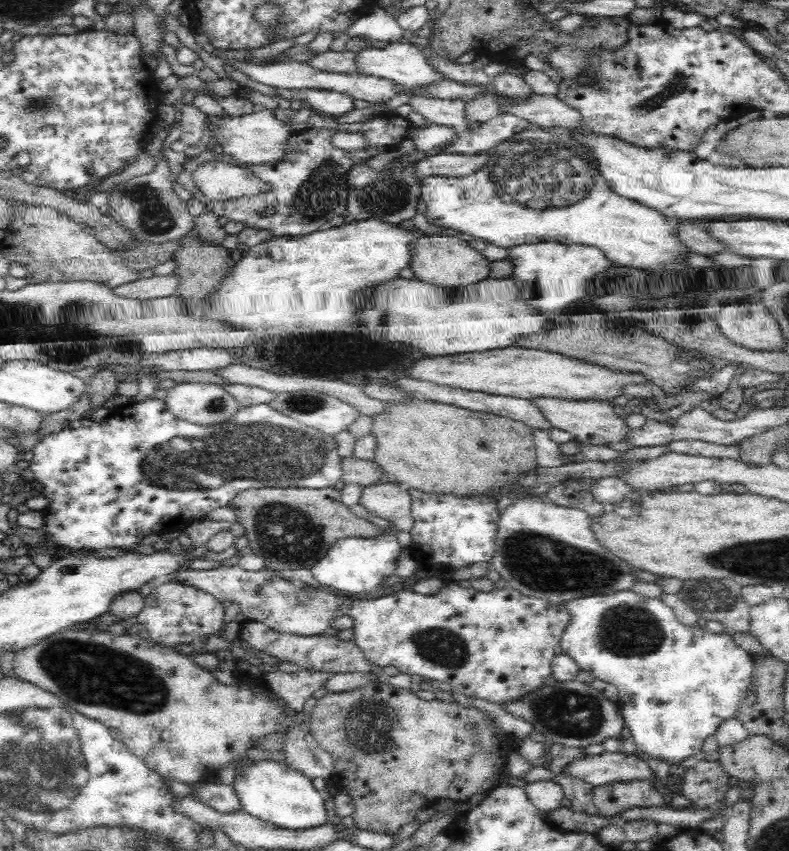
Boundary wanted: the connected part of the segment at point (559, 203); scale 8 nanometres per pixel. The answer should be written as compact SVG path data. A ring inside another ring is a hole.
M529 124L526 130L516 134L513 138L510 138L507 142L502 142L495 149L492 149L492 159L487 162L484 167L481 168L477 174L466 175L463 178L447 178L447 177L429 177L423 180L421 186L420 196L426 203L428 211L425 214L428 223L436 225L438 227L444 227L444 229L452 229L462 234L470 234L476 238L482 238L494 246L500 248L510 248L512 245L519 244L536 244L539 242L557 242L564 246L572 244L580 244L584 246L594 246L598 250L603 251L603 255L615 264L626 264L626 266L634 266L634 268L652 268L652 270L662 270L664 266L670 268L684 268L680 266L676 260L674 260L674 254L678 250L684 250L680 248L679 238L675 238L676 225L671 220L666 220L666 217L660 215L660 213L640 204L632 201L628 198L622 198L620 195L614 194L611 188L608 188L608 184L604 181L603 176L600 176L600 171L596 169L596 162L592 162L590 155L586 153L586 149L582 147L576 147L576 143L570 139L569 133L564 133L560 136L558 129L546 129L543 127L536 127Z

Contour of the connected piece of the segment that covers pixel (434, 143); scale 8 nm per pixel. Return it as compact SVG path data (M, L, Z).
M432 123L424 128L413 127L408 132L410 139L414 141L416 154L427 154L436 148L444 147L456 141L458 131L454 127Z

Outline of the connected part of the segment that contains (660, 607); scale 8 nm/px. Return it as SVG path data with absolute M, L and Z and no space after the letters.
M630 589L575 598L562 605L570 610L572 622L564 628L558 645L578 669L618 689L623 725L640 752L668 765L680 764L702 751L704 740L714 734L723 720L735 718L738 704L752 682L754 658L736 646L731 634L710 634L696 624L682 626L658 597L645 598Z

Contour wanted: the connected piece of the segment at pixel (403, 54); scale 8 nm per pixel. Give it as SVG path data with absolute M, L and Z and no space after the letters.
M409 40L388 43L384 48L368 47L353 54L353 66L358 75L375 76L390 79L394 84L410 88L425 85L430 81L441 79L442 76L425 61L421 55L419 44Z

